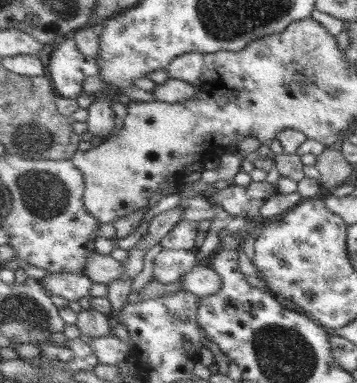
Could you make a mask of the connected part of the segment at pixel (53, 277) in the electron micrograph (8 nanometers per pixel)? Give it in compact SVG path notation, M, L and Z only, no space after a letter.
M50 273L39 282L51 295L63 296L75 302L91 296L91 288L95 286L95 281L86 273Z

